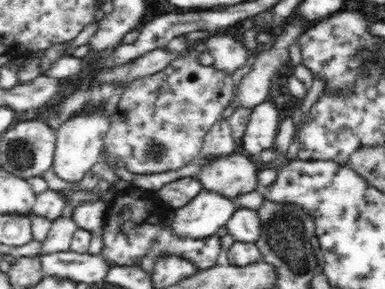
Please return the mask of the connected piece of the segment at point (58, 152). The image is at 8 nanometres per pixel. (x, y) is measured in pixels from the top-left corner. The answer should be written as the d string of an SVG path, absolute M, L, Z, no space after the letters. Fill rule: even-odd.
M87 111L85 115L70 117L56 130L56 146L52 157L55 175L69 182L81 181L91 167L100 162L104 139L110 129L110 117L101 111Z

